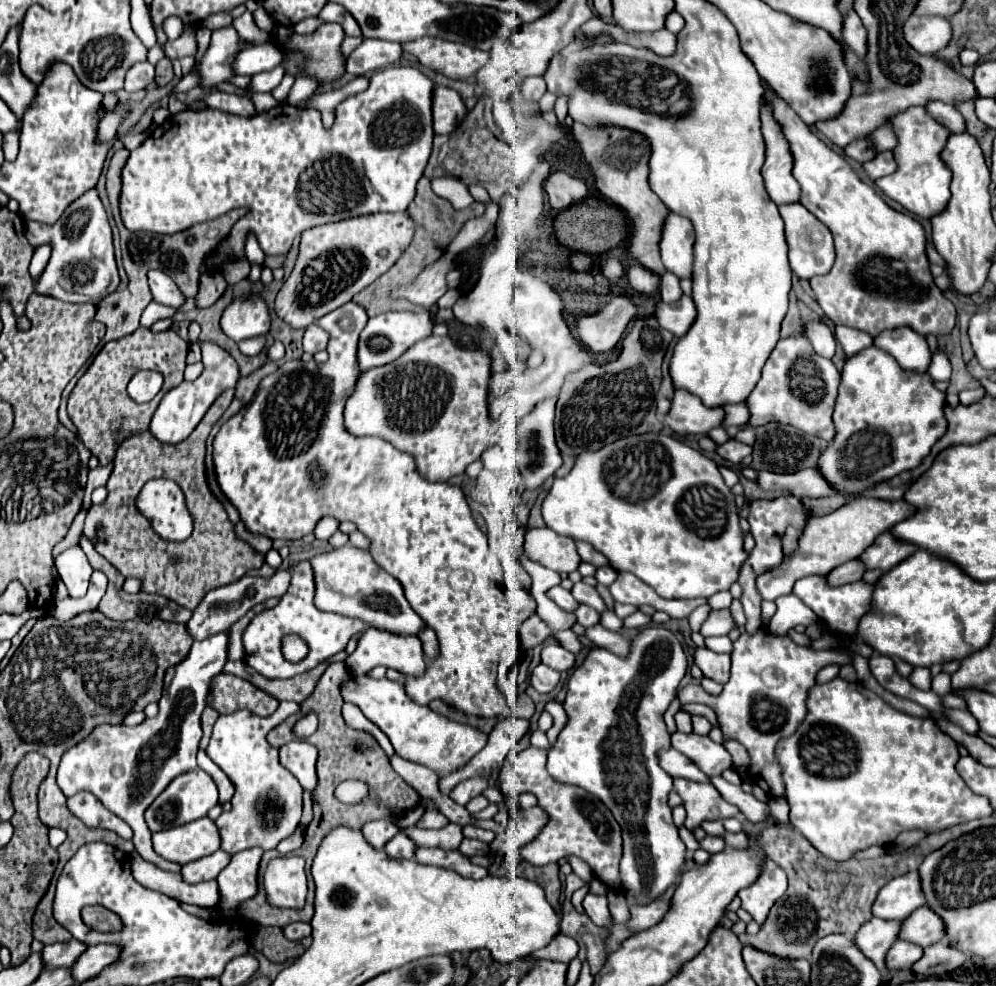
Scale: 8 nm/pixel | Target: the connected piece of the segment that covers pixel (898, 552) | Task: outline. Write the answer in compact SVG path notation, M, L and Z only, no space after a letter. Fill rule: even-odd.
M883 533L879 535L879 539L875 539L875 543L861 555L863 563L867 565L867 569L893 569L895 565L899 565L903 559L907 559L913 551L917 551L917 547L913 543L901 541L897 537L893 537L891 533Z

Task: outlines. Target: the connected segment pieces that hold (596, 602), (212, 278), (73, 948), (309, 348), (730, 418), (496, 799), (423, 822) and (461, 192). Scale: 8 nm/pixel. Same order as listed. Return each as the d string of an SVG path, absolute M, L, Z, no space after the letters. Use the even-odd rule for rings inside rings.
M579 581L579 583L575 583L575 587L573 587L573 591L571 591L571 593L575 595L575 599L577 599L579 603L593 607L597 613L607 611L605 601L599 597L599 593L595 591L595 587L589 587L589 585L585 585L583 581Z
M203 273L201 275L201 287L197 293L197 305L199 307L209 307L213 305L227 289L227 281L223 279L223 275L209 275Z
M71 939L67 943L45 945L43 947L45 969L51 969L51 967L71 967L85 949L87 949L87 945L77 941L77 939Z
M317 323L307 327L305 337L303 337L303 347L305 347L307 353L323 351L323 349L327 349L327 343L329 343L329 333L323 331Z
M737 403L731 407L725 407L725 419L723 419L723 427L743 427L747 423L747 407L745 403Z
M489 787L485 793L483 793L491 803L495 803L495 805L499 805L499 809L501 811L509 811L509 805L507 805L507 799L495 789L495 787Z
M427 811L421 819L419 819L419 823L417 823L417 827L421 827L421 829L441 829L441 827L445 827L449 821L447 821L447 817L443 815L443 813L439 813L439 811Z
M441 177L441 179L433 179L431 181L431 187L433 187L433 191L439 195L439 197L443 197L443 199L447 199L455 209L465 209L465 207L469 207L475 199L471 197L471 193L469 193L469 189L467 189L467 185L463 183L463 181L459 181L459 179L451 179L451 177Z

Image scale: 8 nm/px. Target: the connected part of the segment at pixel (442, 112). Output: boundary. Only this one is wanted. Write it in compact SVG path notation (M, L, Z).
M435 87L433 103L433 127L435 133L449 135L467 115L467 107L461 95L449 87Z

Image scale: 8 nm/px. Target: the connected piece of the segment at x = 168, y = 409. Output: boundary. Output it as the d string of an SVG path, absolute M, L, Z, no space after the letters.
M203 343L201 351L203 351L203 365L205 365L205 371L201 373L201 377L193 383L183 381L179 387L165 393L157 411L153 413L149 431L161 443L175 445L175 443L185 441L191 435L191 431L197 427L197 423L203 419L203 415L207 413L211 403L217 399L217 395L227 387L235 387L235 383L239 379L239 367L237 367L235 359L229 353L225 353L221 347L217 347L213 343Z

